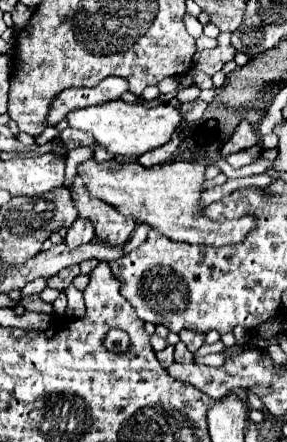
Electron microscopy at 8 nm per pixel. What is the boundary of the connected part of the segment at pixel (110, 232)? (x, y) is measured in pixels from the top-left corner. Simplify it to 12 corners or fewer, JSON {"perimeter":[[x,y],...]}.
{"perimeter":[[81,178],[71,184],[81,218],[89,218],[99,240],[125,244],[135,220],[115,206],[89,200]]}

